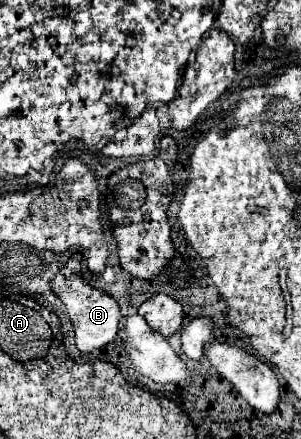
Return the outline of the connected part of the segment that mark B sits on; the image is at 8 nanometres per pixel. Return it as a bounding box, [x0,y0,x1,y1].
[51,254,121,352]

